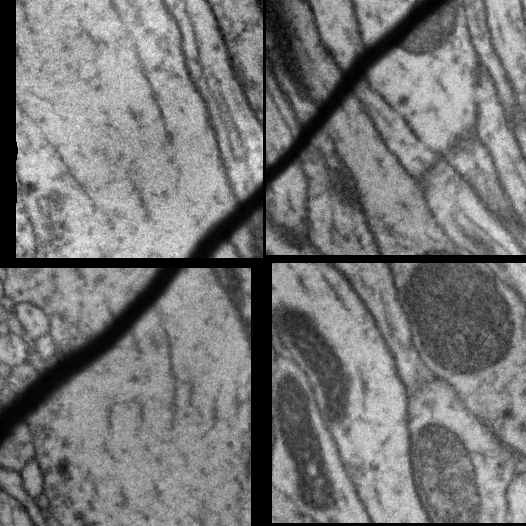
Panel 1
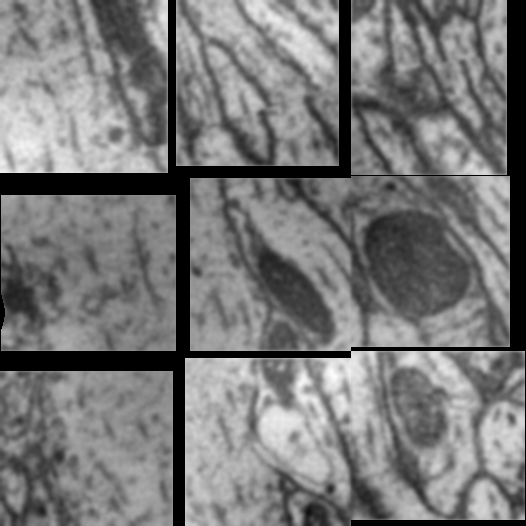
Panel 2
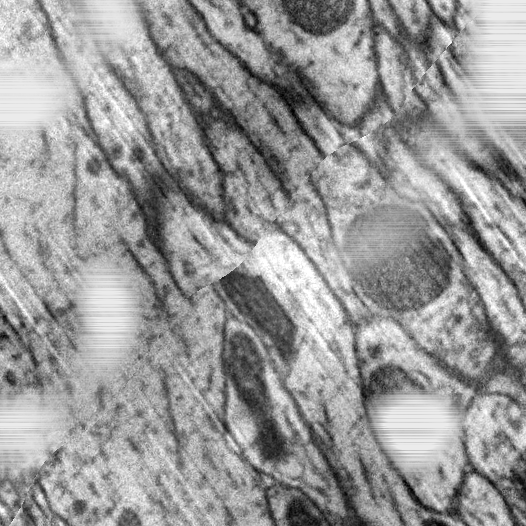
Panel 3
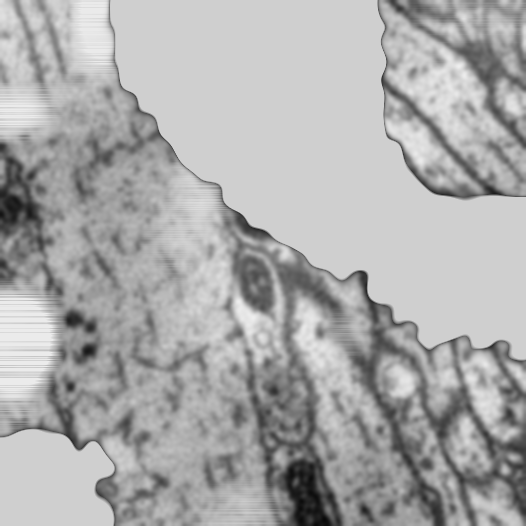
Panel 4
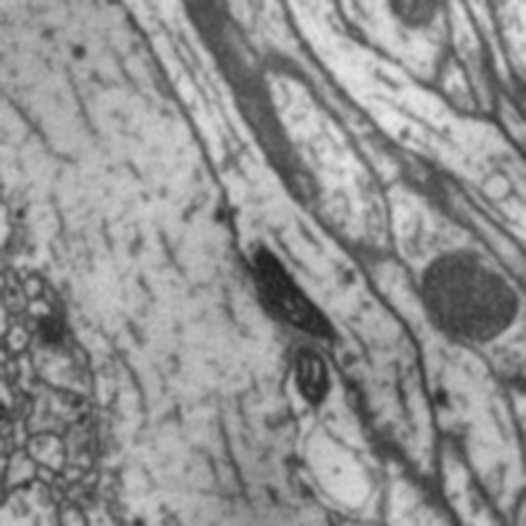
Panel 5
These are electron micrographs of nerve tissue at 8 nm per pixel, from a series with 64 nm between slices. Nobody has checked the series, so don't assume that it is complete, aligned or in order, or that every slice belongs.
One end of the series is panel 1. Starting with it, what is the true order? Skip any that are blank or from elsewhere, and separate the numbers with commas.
1, 3, 2, 5, 4

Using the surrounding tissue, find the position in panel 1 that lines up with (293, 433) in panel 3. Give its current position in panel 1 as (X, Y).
(336, 479)

